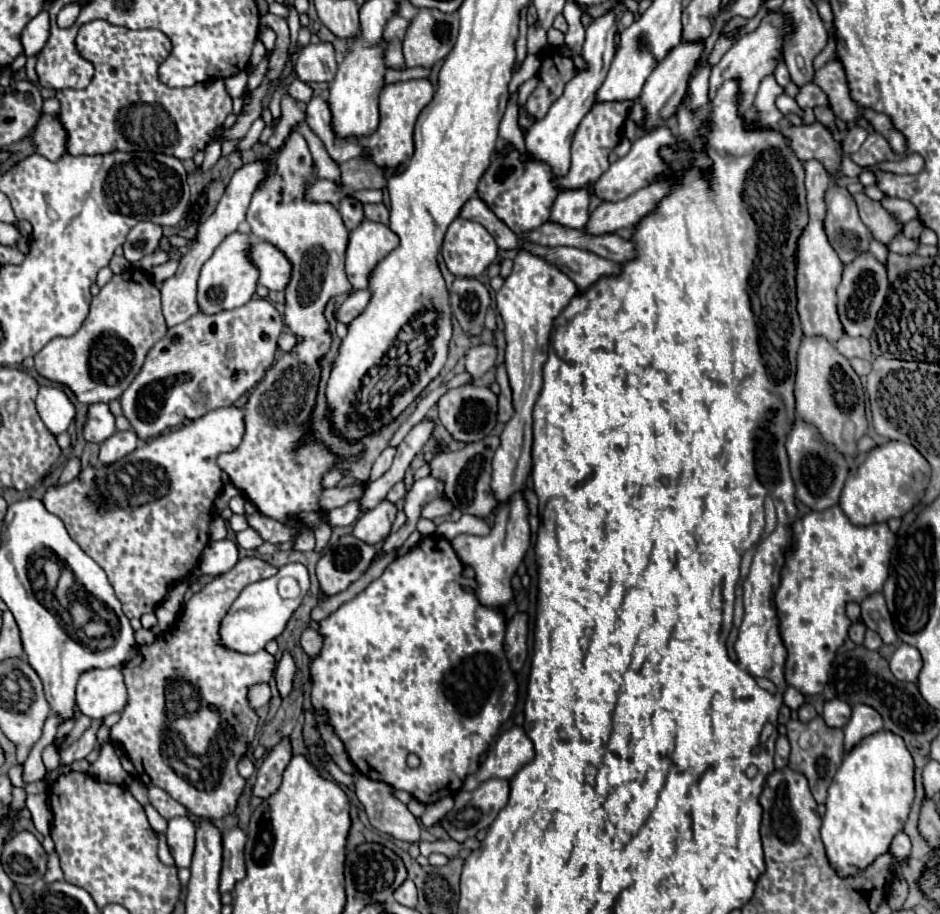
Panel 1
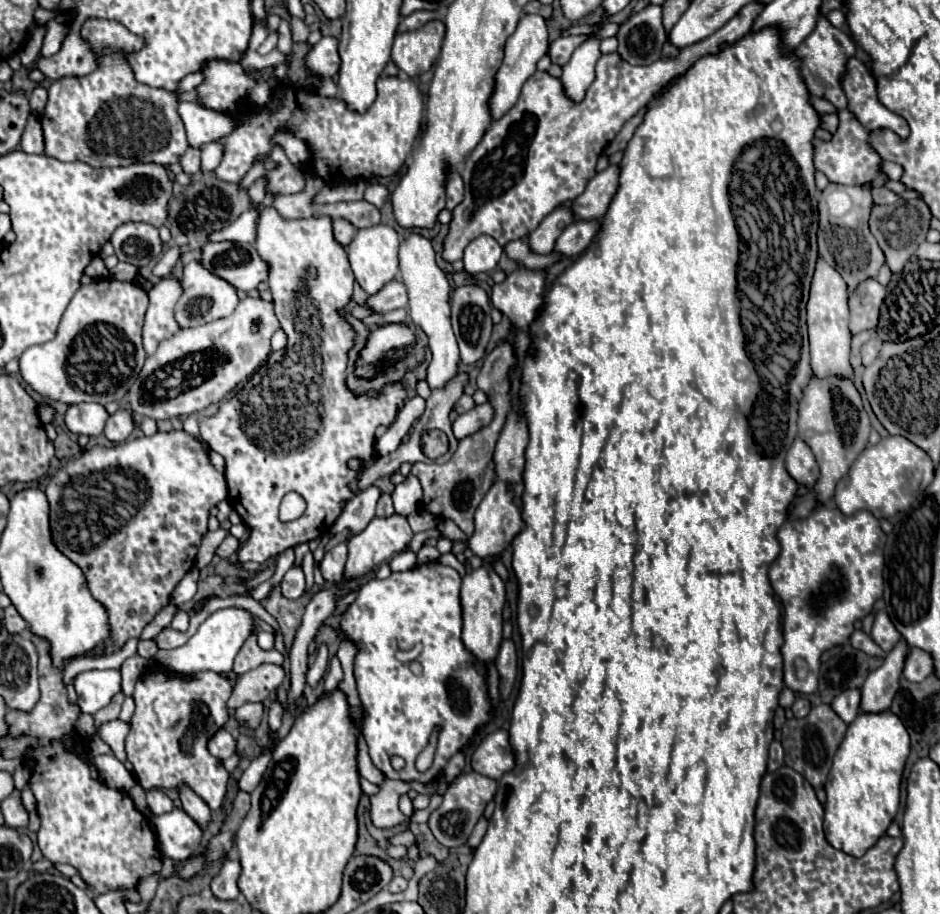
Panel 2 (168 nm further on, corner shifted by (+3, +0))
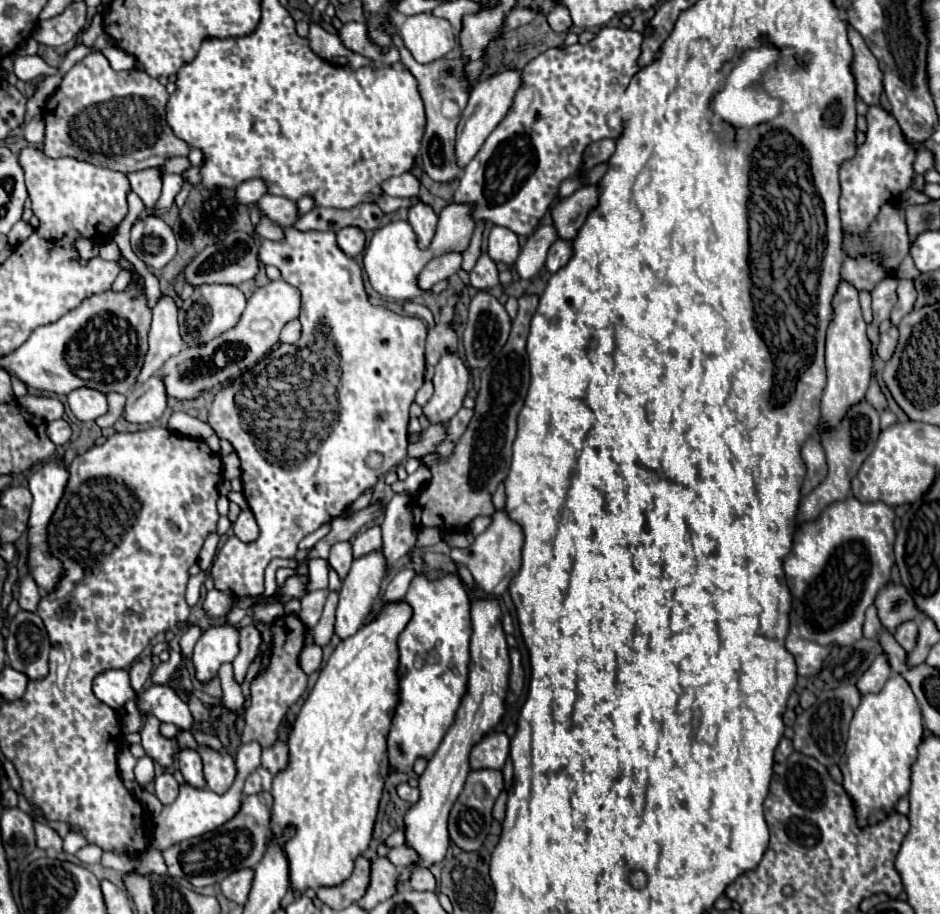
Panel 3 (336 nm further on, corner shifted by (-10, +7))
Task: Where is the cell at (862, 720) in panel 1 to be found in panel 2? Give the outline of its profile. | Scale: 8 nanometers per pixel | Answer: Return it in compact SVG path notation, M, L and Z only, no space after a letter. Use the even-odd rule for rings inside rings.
M899 640L899 644L887 654L883 664L867 676L861 688L863 712L881 712L891 706L891 700L899 692L899 680L909 650L909 644L905 640Z

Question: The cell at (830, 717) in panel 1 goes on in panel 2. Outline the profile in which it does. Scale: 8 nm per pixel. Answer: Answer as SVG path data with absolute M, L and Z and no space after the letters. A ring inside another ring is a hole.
M851 688L841 692L839 696L835 696L835 700L831 702L833 710L837 710L837 714L849 724L853 722L853 718L859 714L861 710L861 690L859 688Z

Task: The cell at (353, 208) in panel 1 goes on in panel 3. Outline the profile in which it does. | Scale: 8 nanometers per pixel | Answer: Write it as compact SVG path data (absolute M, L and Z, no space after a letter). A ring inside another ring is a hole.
M344 227L342 231L338 231L338 245L346 255L356 257L356 255L360 255L364 251L366 235L358 227Z

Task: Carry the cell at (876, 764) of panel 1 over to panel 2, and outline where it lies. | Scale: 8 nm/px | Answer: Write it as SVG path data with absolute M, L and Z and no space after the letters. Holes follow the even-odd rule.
M859 712L847 726L825 782L825 836L833 848L861 856L887 832L899 808L901 774L907 756L909 734L893 712Z

